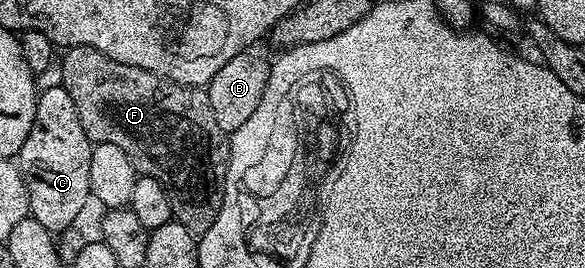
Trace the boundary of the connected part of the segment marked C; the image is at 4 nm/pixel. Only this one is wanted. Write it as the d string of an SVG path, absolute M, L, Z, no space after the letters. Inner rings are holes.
M60 85L39 92L36 99L34 124L26 144L18 155L20 175L26 184L28 209L42 228L59 232L77 221L76 217L90 202L90 156L93 142L88 139L78 120L78 108L70 100L70 92Z

